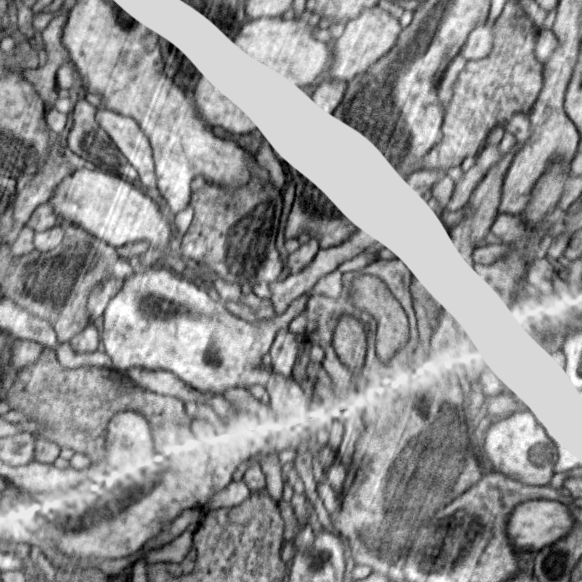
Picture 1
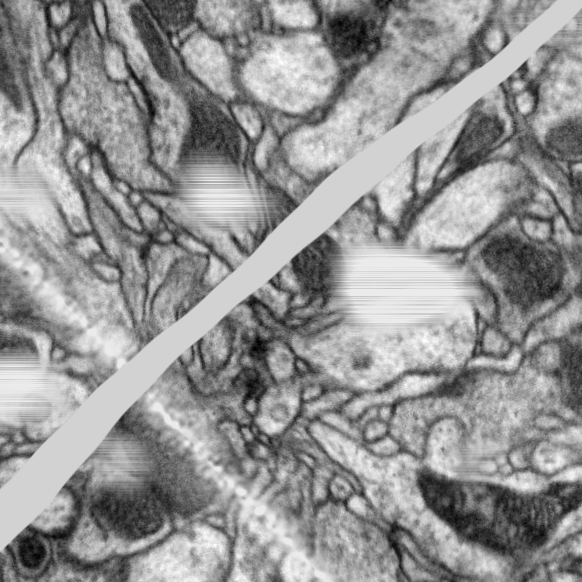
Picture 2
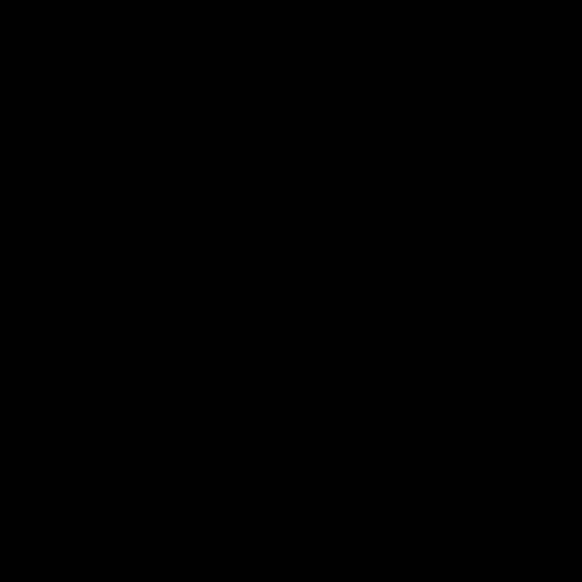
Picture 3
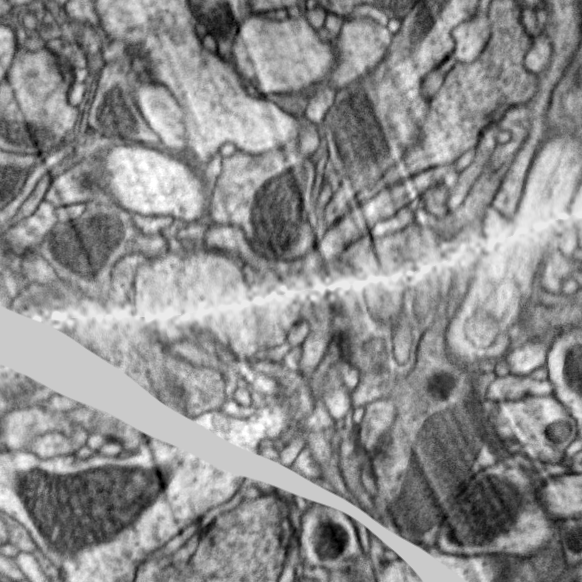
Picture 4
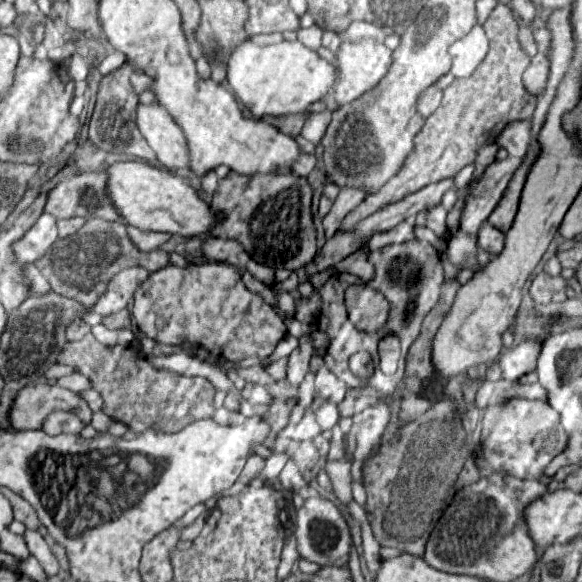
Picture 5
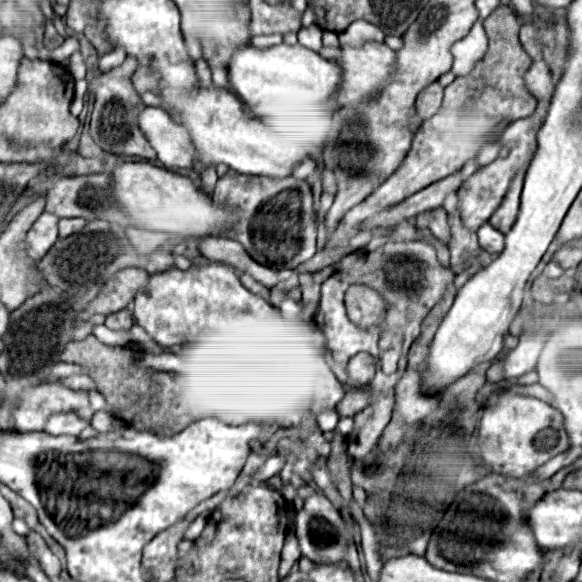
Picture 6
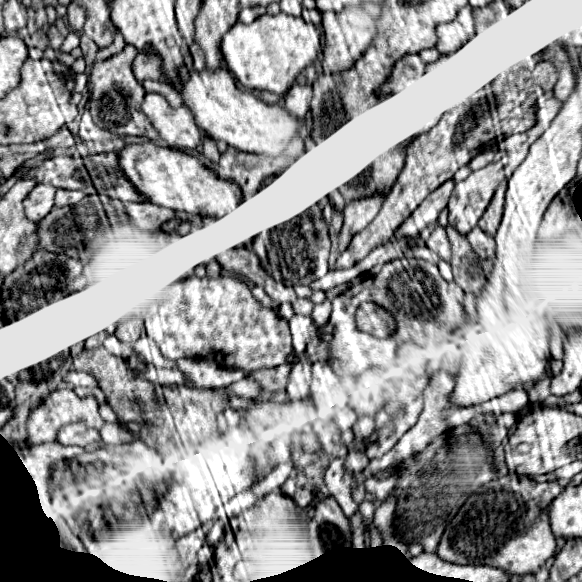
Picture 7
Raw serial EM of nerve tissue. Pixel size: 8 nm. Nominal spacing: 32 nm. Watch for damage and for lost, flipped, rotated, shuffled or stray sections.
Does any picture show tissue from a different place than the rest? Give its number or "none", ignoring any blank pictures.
none

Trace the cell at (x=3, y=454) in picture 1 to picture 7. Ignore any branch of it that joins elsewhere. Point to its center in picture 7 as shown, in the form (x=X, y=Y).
(x=78, y=434)

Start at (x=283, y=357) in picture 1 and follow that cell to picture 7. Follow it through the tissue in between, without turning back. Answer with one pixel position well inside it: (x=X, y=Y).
(x=299, y=379)

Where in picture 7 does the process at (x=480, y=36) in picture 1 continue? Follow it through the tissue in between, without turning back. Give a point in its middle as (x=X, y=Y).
(x=450, y=35)

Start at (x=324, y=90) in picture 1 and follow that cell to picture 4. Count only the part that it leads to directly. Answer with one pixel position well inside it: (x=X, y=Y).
(x=320, y=105)

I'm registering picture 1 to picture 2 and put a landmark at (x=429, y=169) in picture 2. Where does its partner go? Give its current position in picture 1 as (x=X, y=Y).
(x=143, y=165)

